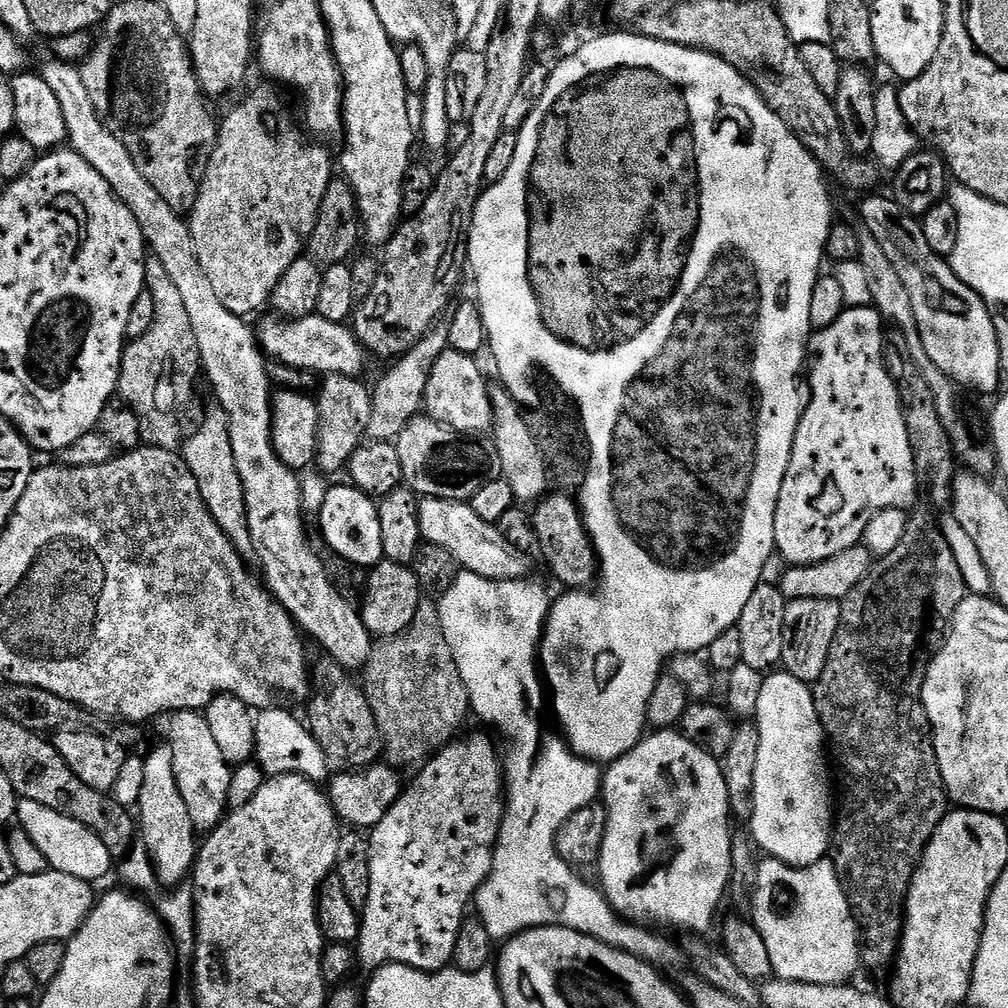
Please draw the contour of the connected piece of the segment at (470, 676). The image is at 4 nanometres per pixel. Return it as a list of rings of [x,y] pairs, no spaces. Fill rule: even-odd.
[[[461,571],[460,575],[456,577],[454,586],[450,586],[450,590],[446,590],[443,596],[439,597],[438,607],[440,610],[440,621],[442,622],[442,634],[454,654],[454,662],[458,666],[460,677],[468,691],[468,703],[471,711],[475,713],[475,715],[477,712],[486,723],[493,724],[493,726],[512,743],[508,748],[508,753],[505,751],[502,756],[502,780],[506,785],[506,807],[504,810],[504,818],[500,821],[500,832],[496,835],[496,847],[492,850],[492,869],[488,877],[484,879],[484,884],[480,887],[478,893],[478,900],[484,903],[480,908],[480,912],[478,912],[478,919],[491,934],[505,932],[503,935],[508,938],[516,936],[520,932],[525,932],[528,928],[569,928],[575,932],[586,934],[595,940],[601,940],[606,946],[622,950],[642,962],[651,964],[652,967],[657,970],[676,968],[680,963],[685,963],[685,953],[681,951],[681,949],[679,952],[672,941],[667,940],[664,936],[659,936],[659,934],[656,933],[659,931],[653,930],[651,927],[629,922],[623,917],[618,916],[615,910],[608,905],[608,900],[604,897],[603,891],[601,891],[595,883],[592,883],[592,885],[587,884],[584,880],[579,880],[579,878],[576,877],[577,869],[573,867],[573,865],[566,863],[566,861],[556,853],[556,832],[562,826],[562,822],[566,822],[566,818],[570,818],[570,814],[582,810],[587,804],[597,803],[598,797],[602,792],[602,768],[599,763],[586,760],[583,756],[577,756],[559,735],[556,737],[554,733],[547,732],[547,730],[544,729],[543,722],[540,721],[540,711],[543,710],[544,704],[546,708],[546,688],[542,683],[541,669],[538,667],[538,649],[544,635],[544,626],[548,622],[550,599],[548,600],[547,590],[544,589],[542,585],[535,584],[532,578],[525,578],[523,580],[487,580],[473,572]]]

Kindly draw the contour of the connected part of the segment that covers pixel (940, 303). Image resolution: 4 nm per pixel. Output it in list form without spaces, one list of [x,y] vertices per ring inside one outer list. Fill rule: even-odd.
[[[885,194],[885,196],[871,196],[872,195],[869,195],[867,198],[864,198],[869,198],[869,200],[864,200],[860,204],[860,212],[862,215],[864,215],[861,216],[862,222],[870,230],[870,234],[874,234],[874,238],[878,238],[878,246],[882,246],[882,251],[885,252],[886,258],[890,258],[890,262],[894,266],[894,270],[898,270],[898,278],[902,278],[903,284],[906,285],[907,292],[910,293],[910,302],[914,306],[914,318],[918,322],[918,334],[922,338],[922,346],[926,346],[926,354],[930,354],[930,362],[934,362],[934,366],[938,366],[938,370],[942,370],[945,374],[947,374],[947,376],[949,376],[949,378],[952,379],[953,384],[959,386],[961,389],[969,388],[969,390],[972,392],[981,392],[981,394],[984,396],[990,395],[991,392],[994,391],[995,388],[998,387],[1000,384],[1000,371],[1002,371],[1002,365],[1000,363],[1000,339],[998,338],[998,334],[996,333],[996,327],[994,326],[994,322],[992,321],[992,315],[990,314],[990,310],[984,304],[984,299],[980,297],[979,294],[975,290],[973,290],[973,288],[971,288],[970,286],[966,286],[966,282],[962,282],[958,278],[958,274],[954,274],[954,270],[952,269],[951,263],[949,263],[949,261],[945,259],[945,257],[939,256],[938,254],[934,254],[934,250],[930,250],[930,242],[926,242],[926,234],[924,233],[923,223],[921,223],[921,221],[917,219],[917,217],[910,215],[909,212],[904,212],[903,210],[901,210],[901,208],[896,205],[891,195]]]

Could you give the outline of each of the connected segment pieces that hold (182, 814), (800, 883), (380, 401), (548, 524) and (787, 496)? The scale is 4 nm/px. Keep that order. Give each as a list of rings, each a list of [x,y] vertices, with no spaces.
[[[160,746],[143,759],[145,769],[138,803],[138,836],[152,859],[152,869],[156,871],[156,877],[165,889],[171,890],[183,885],[189,879],[192,869],[196,867],[198,833],[190,822],[186,802],[182,802],[182,796],[178,794],[172,751],[166,746]]]
[[[772,857],[761,859],[757,865],[757,884],[752,898],[750,916],[770,953],[773,973],[781,980],[806,982],[818,986],[847,985],[861,967],[860,929],[850,910],[850,902],[840,885],[831,859],[825,858],[810,868],[793,868]]]
[[[437,322],[408,352],[395,361],[396,364],[371,389],[370,426],[367,439],[372,442],[392,442],[406,430],[406,426],[421,411],[426,382],[432,367],[442,353],[449,351],[447,323]]]
[[[549,495],[535,505],[530,519],[536,531],[538,552],[544,555],[552,576],[568,590],[584,590],[595,585],[598,580],[598,561],[596,547],[592,544],[592,537],[588,534],[588,527],[584,524],[584,517],[577,501],[563,500],[560,496]]]
[[[875,306],[851,308],[845,307],[844,313],[830,326],[813,331],[808,341],[806,360],[806,376],[808,372],[808,388],[812,393],[807,393],[806,403],[803,405],[798,430],[794,438],[794,446],[790,454],[790,462],[786,470],[786,478],[782,482],[782,490],[778,494],[778,506],[774,514],[774,538],[776,539],[776,552],[785,561],[785,565],[813,564],[822,562],[826,558],[834,558],[847,548],[855,548],[864,539],[864,531],[875,512],[881,512],[887,508],[911,509],[918,497],[918,485],[916,483],[916,467],[914,466],[914,454],[910,446],[910,438],[906,434],[906,422],[904,411],[900,405],[900,392],[892,376],[888,373],[888,367],[884,364],[884,337],[886,335],[886,321]]]

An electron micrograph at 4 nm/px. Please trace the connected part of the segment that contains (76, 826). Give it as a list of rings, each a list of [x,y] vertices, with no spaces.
[[[20,800],[17,803],[16,816],[19,827],[23,828],[24,833],[32,839],[34,846],[38,846],[38,850],[42,850],[42,854],[55,871],[74,874],[89,882],[96,882],[99,876],[106,875],[111,868],[113,871],[114,858],[106,850],[106,846],[102,846],[98,837],[74,818],[29,800]]]

